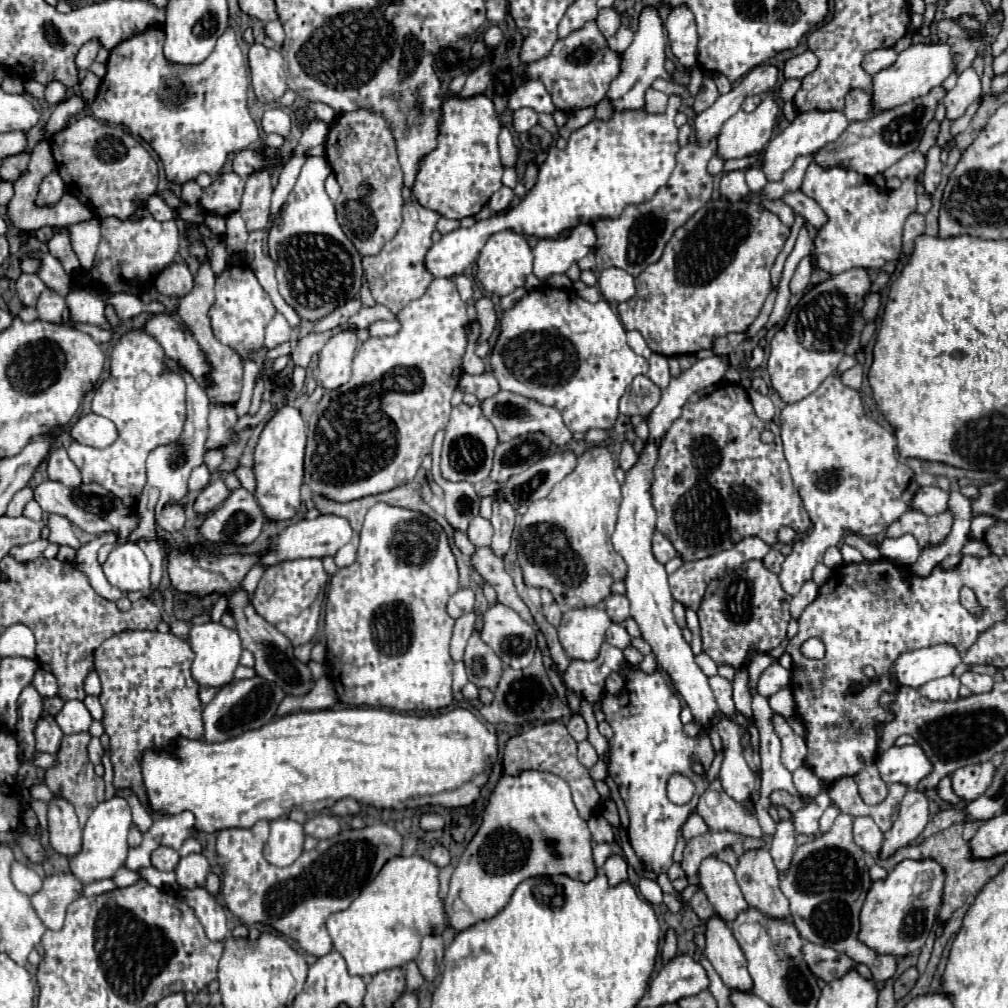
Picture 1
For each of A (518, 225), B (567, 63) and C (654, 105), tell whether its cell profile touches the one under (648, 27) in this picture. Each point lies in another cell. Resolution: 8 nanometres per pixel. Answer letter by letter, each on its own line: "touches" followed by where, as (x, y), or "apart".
A: touches (628, 109)
B: touches (615, 77)
C: touches (644, 97)

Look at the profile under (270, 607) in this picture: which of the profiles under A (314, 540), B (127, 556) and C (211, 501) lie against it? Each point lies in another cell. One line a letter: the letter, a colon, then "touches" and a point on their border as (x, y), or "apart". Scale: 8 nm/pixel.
A: touches (292, 559)
B: apart
C: apart

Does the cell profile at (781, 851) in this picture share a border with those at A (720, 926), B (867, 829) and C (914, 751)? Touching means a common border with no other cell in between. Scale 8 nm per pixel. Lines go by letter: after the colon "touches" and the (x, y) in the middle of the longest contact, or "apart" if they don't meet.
A: apart
B: apart
C: apart

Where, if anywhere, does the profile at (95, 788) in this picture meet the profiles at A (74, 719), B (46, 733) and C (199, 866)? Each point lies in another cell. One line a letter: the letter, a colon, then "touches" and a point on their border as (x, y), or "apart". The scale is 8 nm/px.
A: touches (76, 732)
B: touches (60, 745)
C: apart

